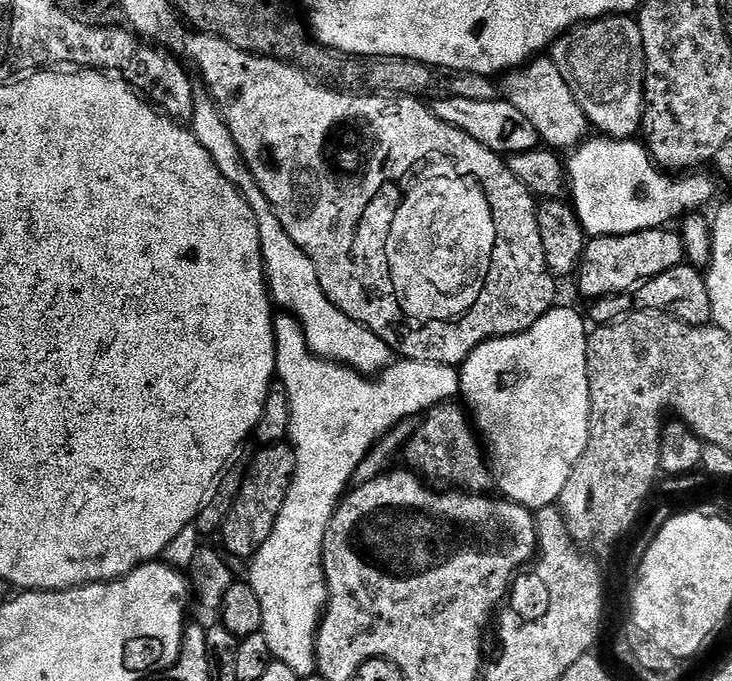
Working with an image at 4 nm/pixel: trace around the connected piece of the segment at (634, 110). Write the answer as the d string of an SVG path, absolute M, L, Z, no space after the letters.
M628 14L604 16L570 28L552 43L550 58L554 66L558 66L558 74L562 74L566 86L570 86L578 106L582 106L589 125L600 131L597 133L613 140L627 140L641 131L644 118L644 43L639 19Z

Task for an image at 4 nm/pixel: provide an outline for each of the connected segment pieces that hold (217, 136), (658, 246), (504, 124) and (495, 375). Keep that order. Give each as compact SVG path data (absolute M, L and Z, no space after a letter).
M207 94L197 95L194 110L190 117L190 131L196 135L200 148L210 158L214 158L214 166L222 170L222 174L246 198L250 210L254 210L258 222L258 234L262 242L262 258L264 259L264 279L268 282L270 299L277 309L296 317L302 326L308 349L323 360L331 360L343 364L361 374L379 374L393 363L394 353L378 334L374 334L366 326L354 322L338 306L334 306L326 298L322 286L318 282L318 270L314 262L286 234L282 222L278 222L278 214L270 206L266 194L254 182L254 174L246 166L242 154L238 150L238 142L234 142L234 134L226 126L219 108Z
M665 226L621 236L591 237L584 245L580 266L574 276L585 301L630 292L641 282L685 263L683 235L679 231L671 232L672 230Z
M448 96L445 100L431 101L430 107L439 120L470 134L470 138L482 142L482 146L504 158L534 150L541 143L538 130L534 130L534 122L530 122L518 106L503 98L471 100L468 96Z
M553 306L544 316L534 322L525 332L515 333L512 336L502 336L496 339L488 339L480 344L459 365L460 390L459 395L464 396L463 403L474 421L475 431L486 449L487 459L490 461L490 471L495 487L500 487L499 495L514 504L521 504L529 510L539 510L555 505L562 494L562 486L566 486L566 478L570 478L570 470L582 458L582 450L586 450L588 441L588 423L590 422L590 390L588 389L588 338L589 329L584 329L586 320L572 308L560 308Z

